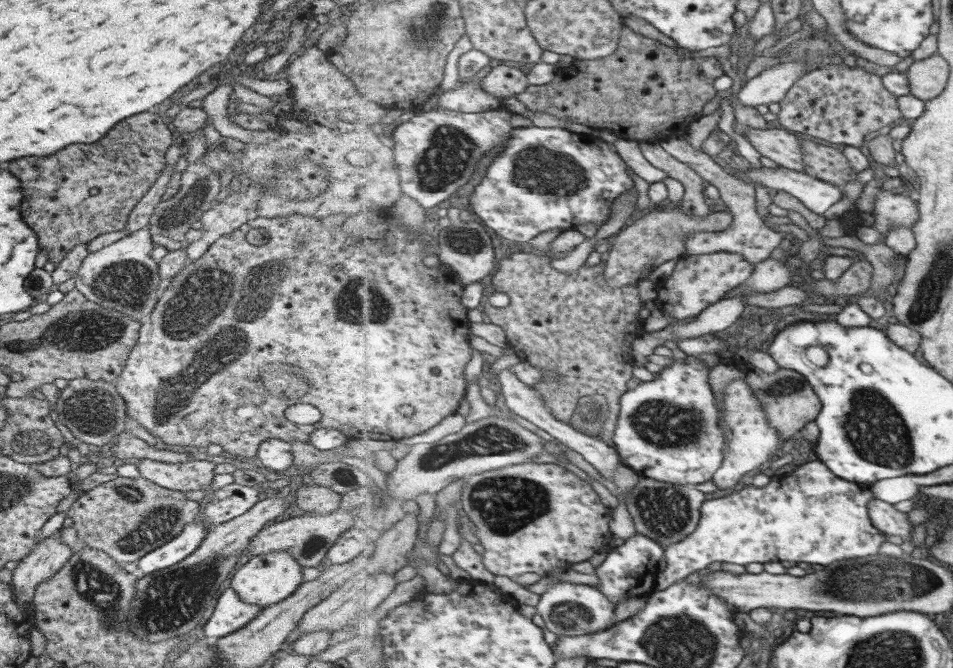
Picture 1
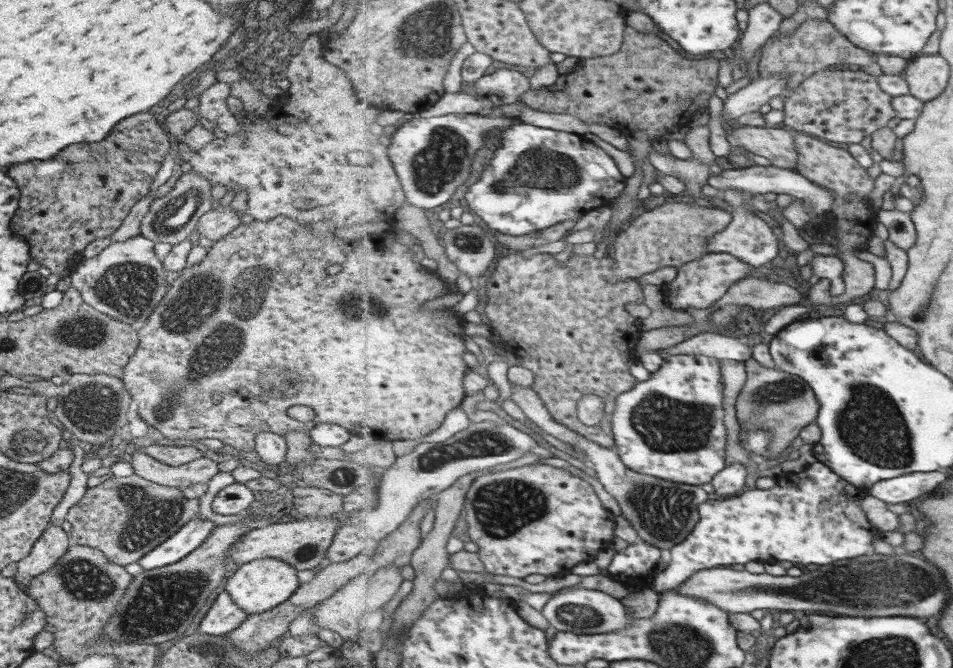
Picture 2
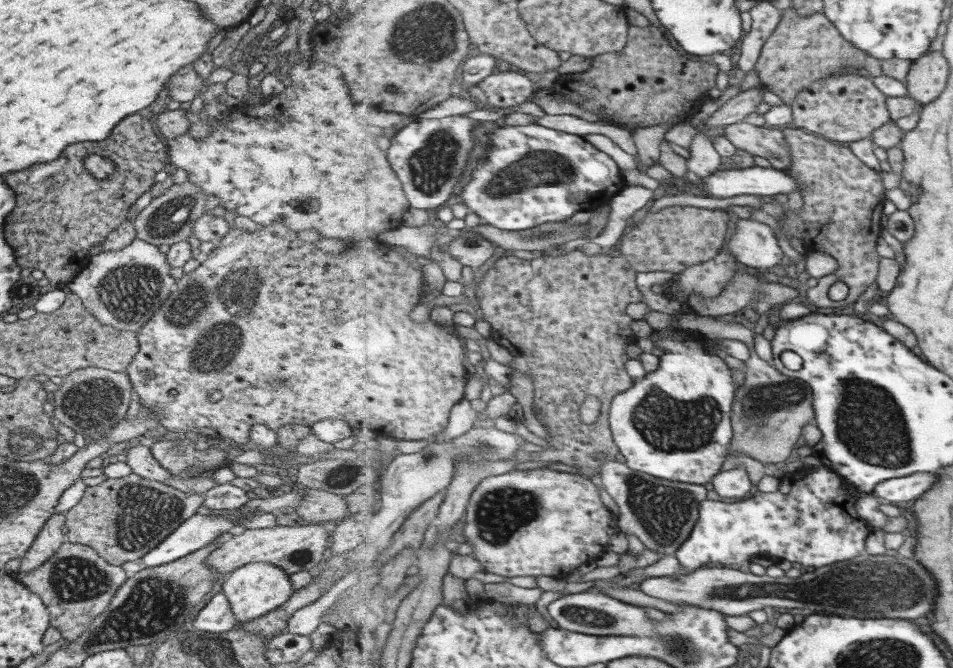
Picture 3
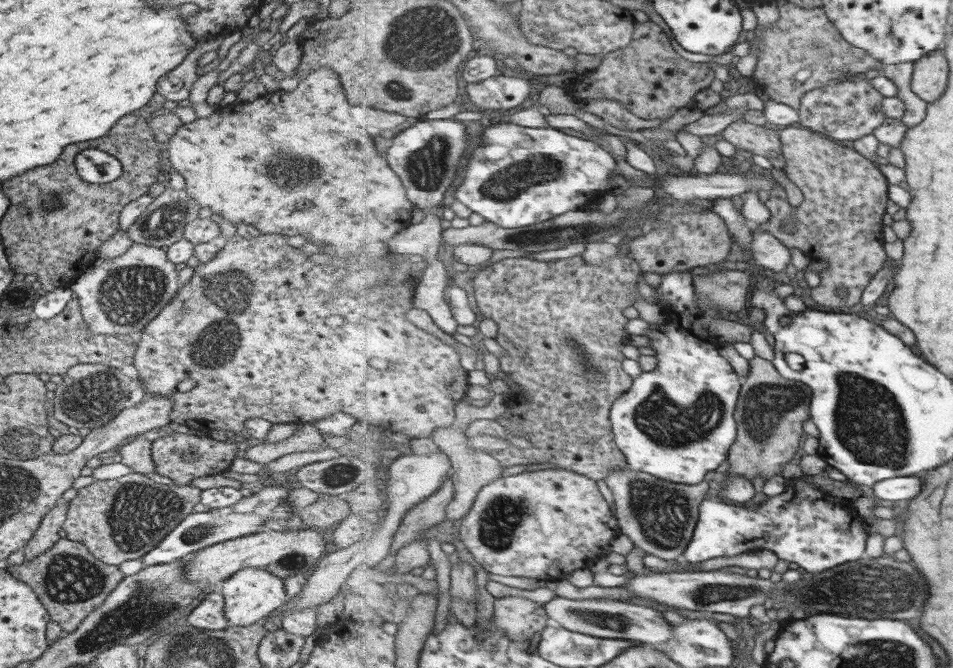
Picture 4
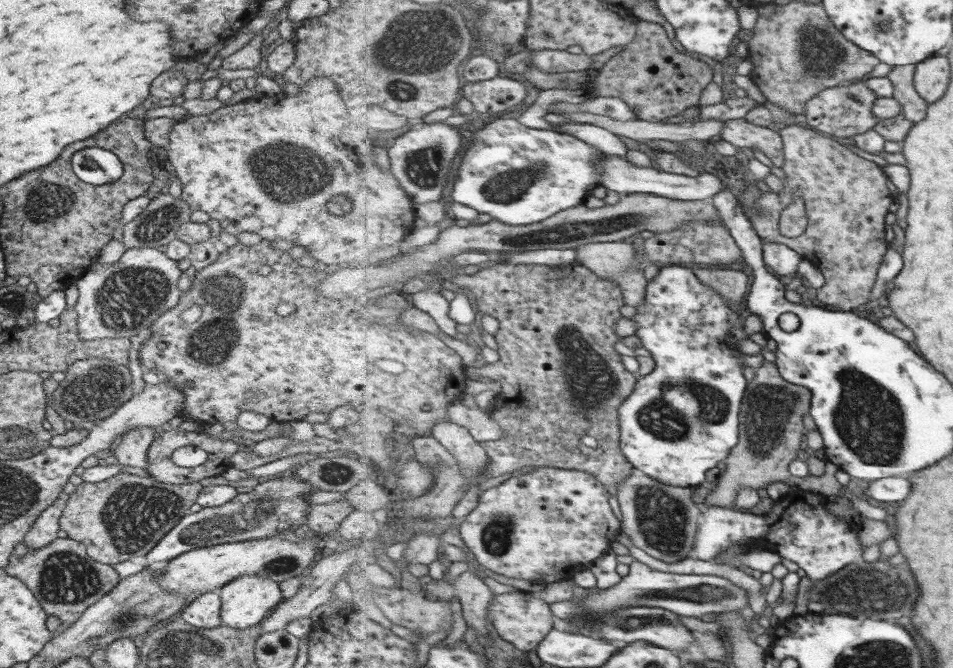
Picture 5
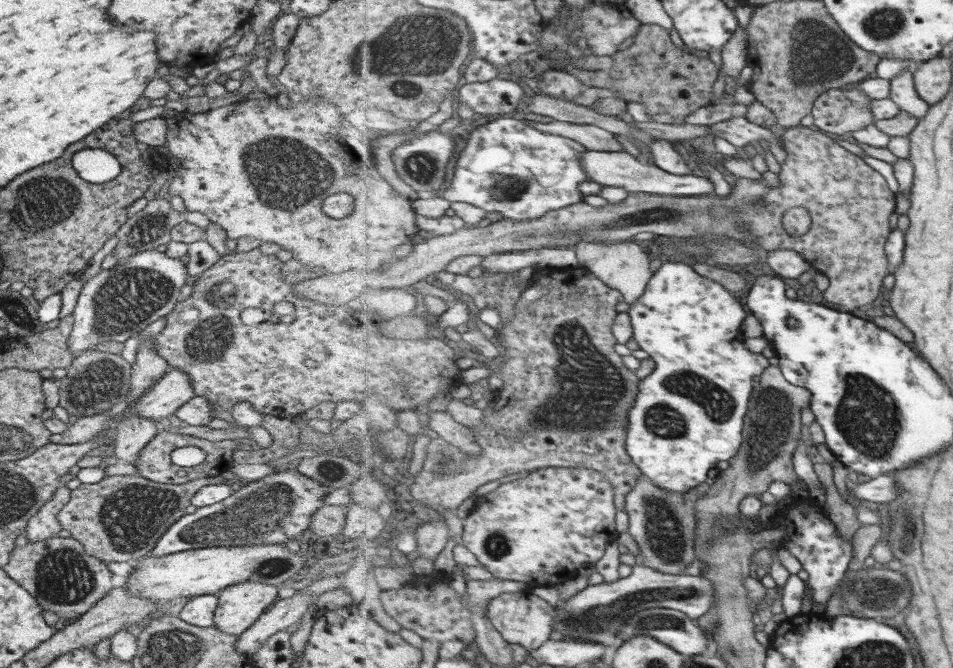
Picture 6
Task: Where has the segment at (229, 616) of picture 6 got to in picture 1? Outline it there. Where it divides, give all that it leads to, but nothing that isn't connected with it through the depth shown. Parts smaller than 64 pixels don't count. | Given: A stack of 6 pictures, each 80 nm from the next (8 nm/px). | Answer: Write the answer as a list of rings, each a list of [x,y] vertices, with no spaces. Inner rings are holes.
[[[275,550],[256,555],[236,570],[230,580],[230,588],[233,588],[238,593],[238,598],[246,604],[262,607],[262,609],[272,607],[294,594],[294,591],[304,582],[302,569],[303,567],[289,552]]]

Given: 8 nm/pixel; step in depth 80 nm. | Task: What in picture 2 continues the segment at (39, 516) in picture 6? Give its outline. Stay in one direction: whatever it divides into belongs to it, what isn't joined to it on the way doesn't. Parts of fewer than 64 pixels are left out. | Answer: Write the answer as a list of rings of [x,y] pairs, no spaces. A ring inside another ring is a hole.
[[[49,522],[42,536],[33,544],[28,556],[18,561],[16,573],[12,577],[27,592],[30,581],[46,572],[66,554],[70,546],[69,533],[60,527],[60,522]]]

